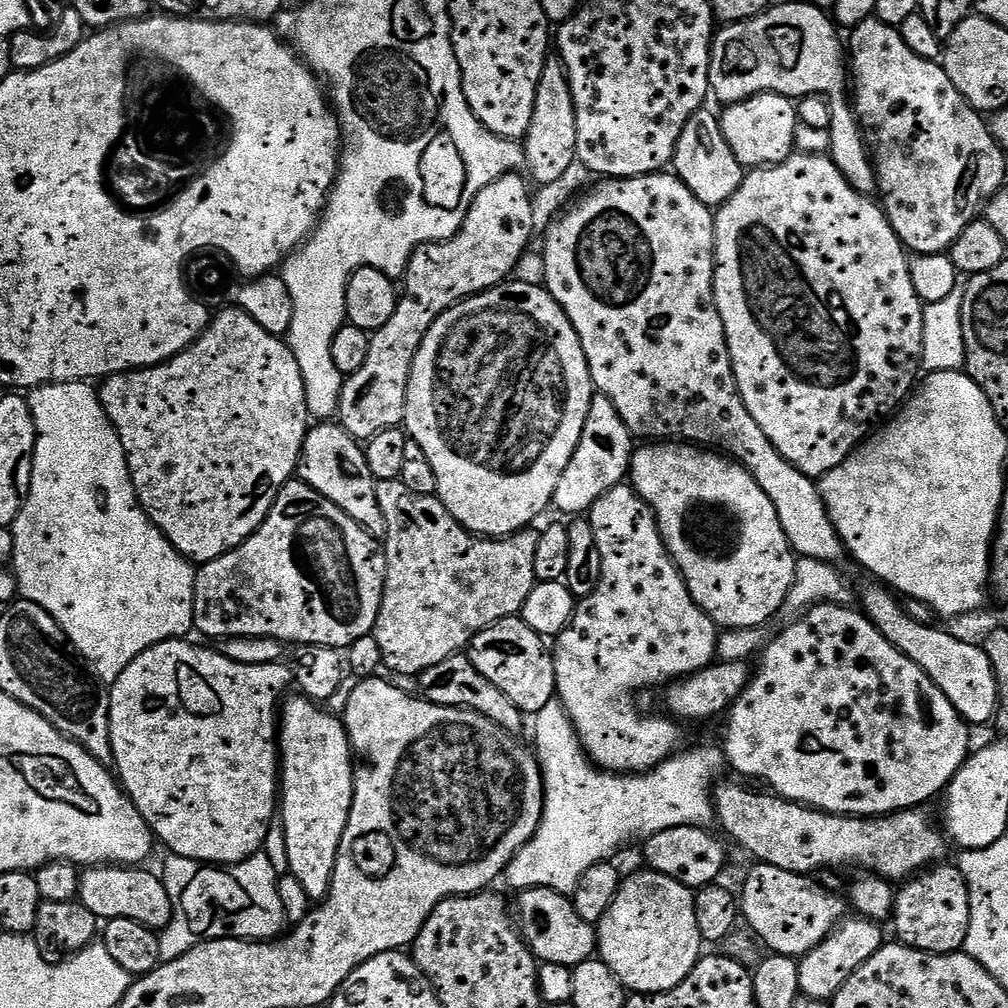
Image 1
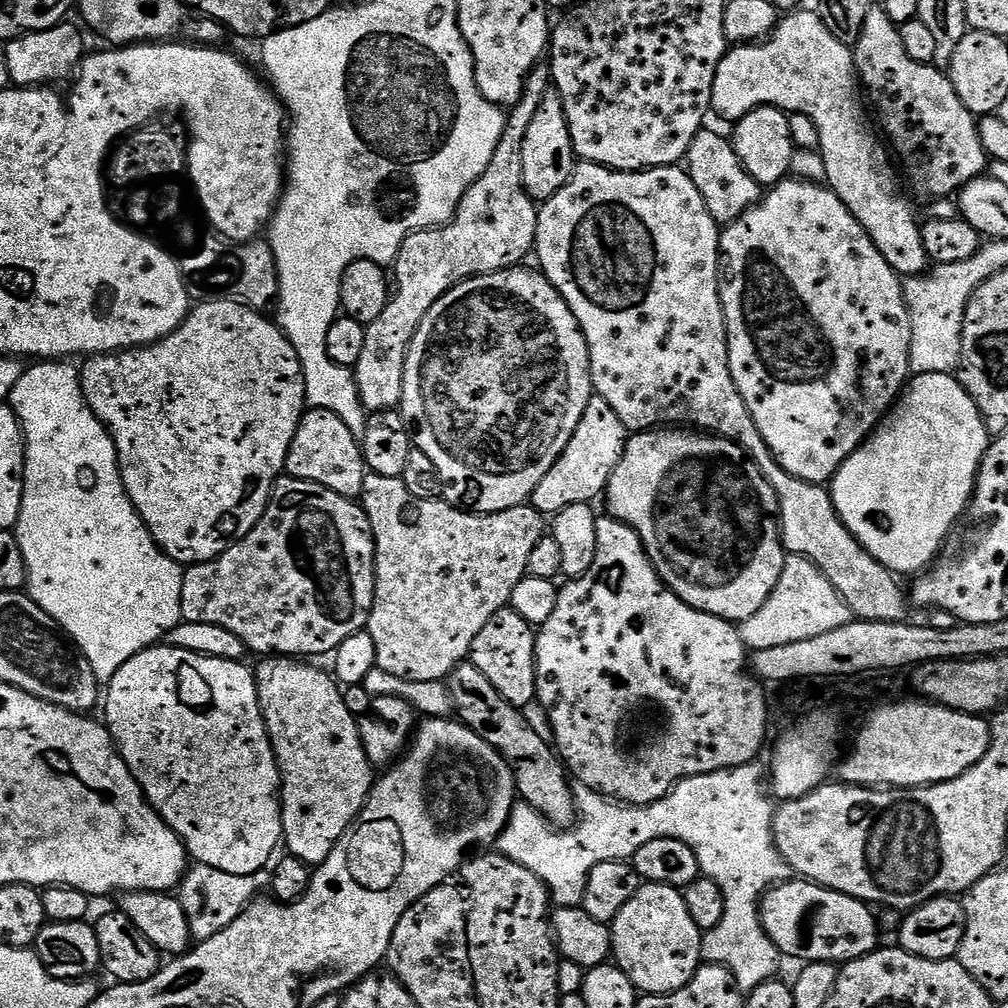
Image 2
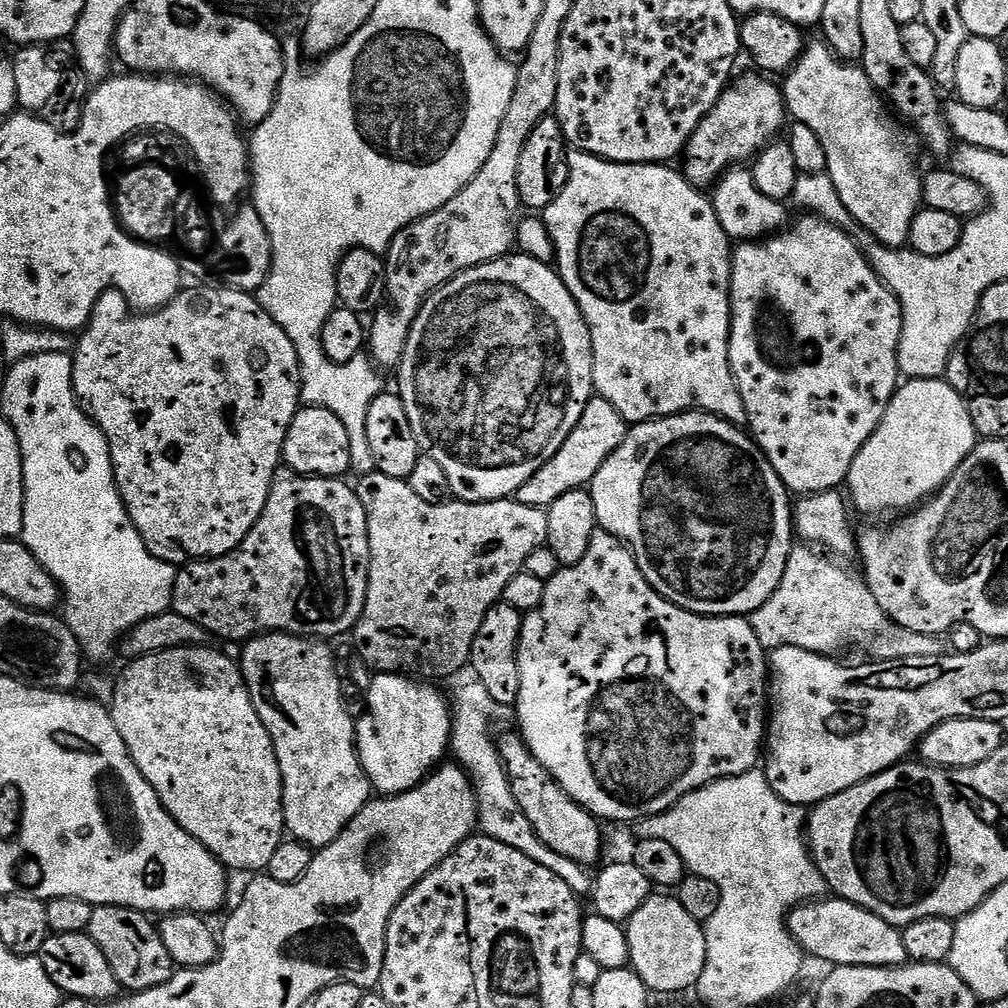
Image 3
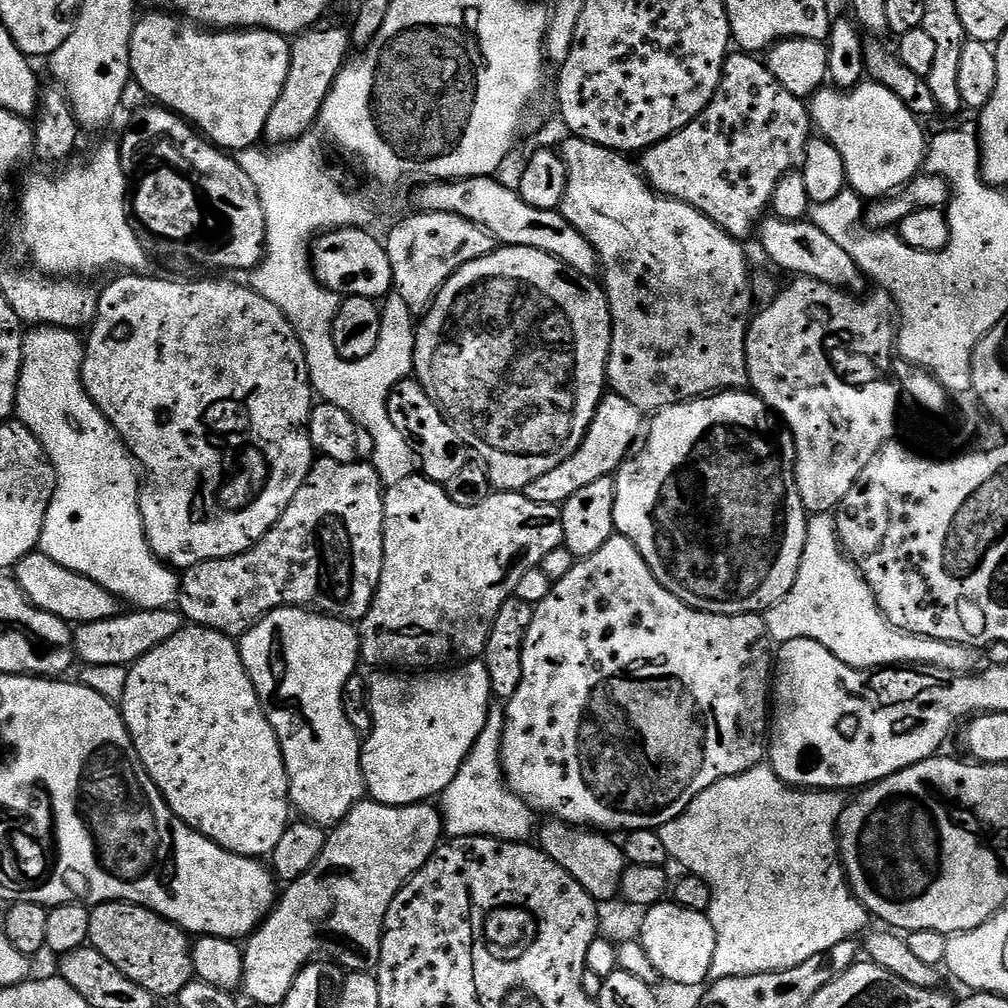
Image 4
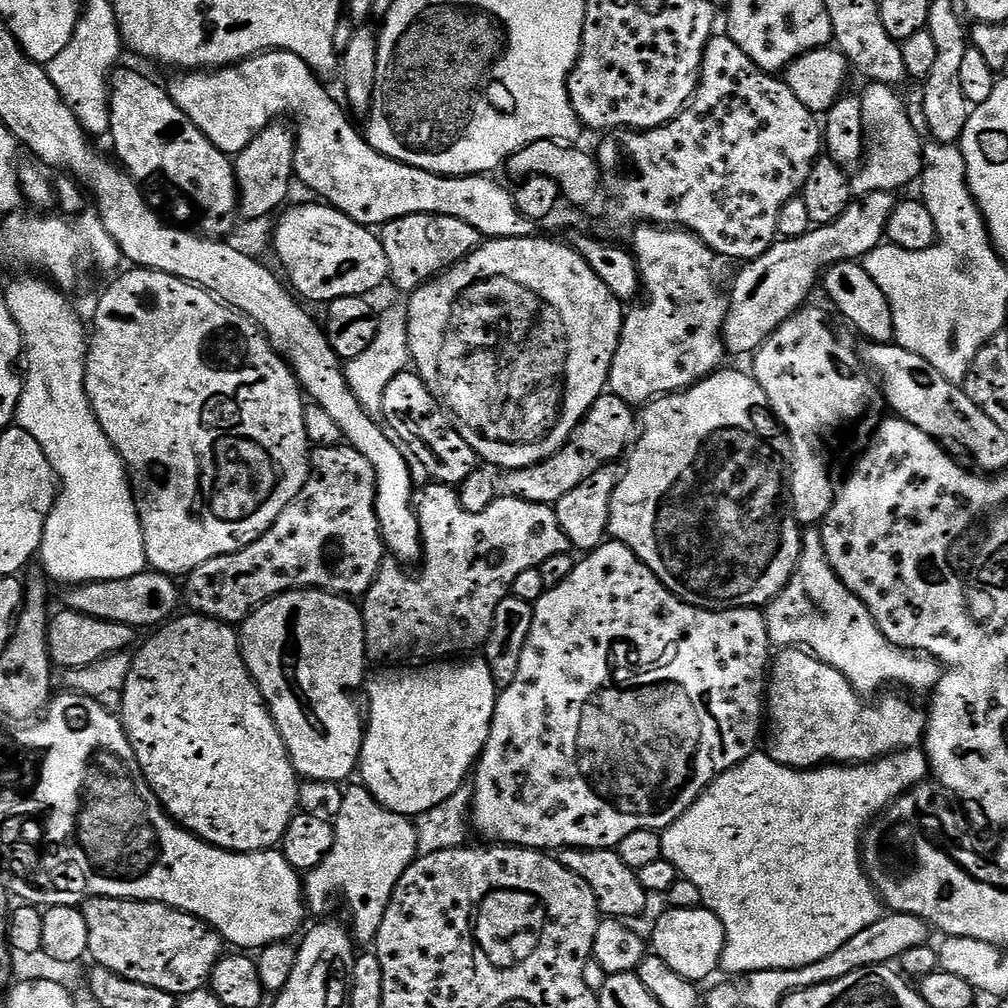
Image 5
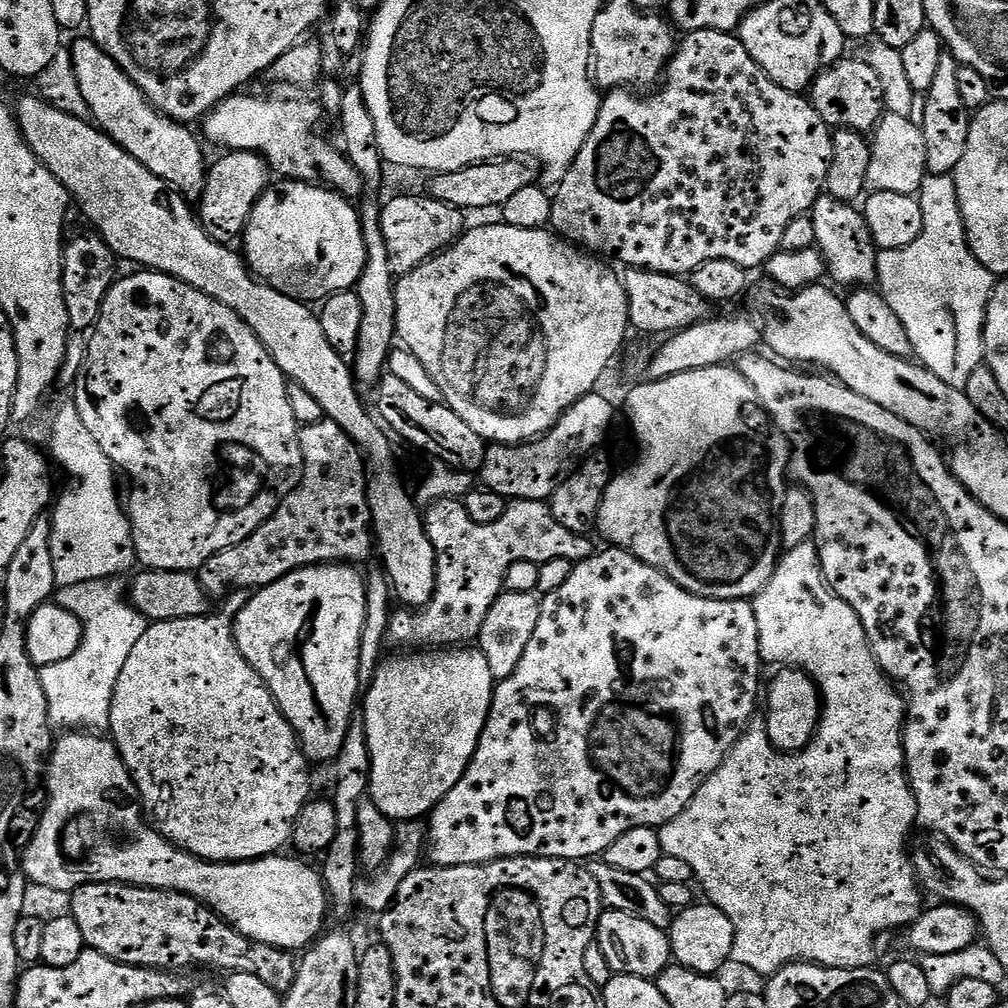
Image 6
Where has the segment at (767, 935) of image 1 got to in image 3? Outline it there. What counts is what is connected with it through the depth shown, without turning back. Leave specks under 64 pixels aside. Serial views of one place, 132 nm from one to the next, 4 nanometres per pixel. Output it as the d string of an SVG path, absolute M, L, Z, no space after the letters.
M828 899L799 904L788 913L788 933L799 942L809 957L817 956L825 960L828 966L841 968L899 968L901 964L909 963L904 933L897 925L848 900Z

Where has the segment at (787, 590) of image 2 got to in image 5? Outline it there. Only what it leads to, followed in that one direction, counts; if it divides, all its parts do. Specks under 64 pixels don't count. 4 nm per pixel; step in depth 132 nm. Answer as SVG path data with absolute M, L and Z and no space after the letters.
M820 528L803 529L800 557L790 582L766 608L768 639L776 646L799 646L822 662L834 666L861 694L879 693L883 684L893 680L908 688L935 689L942 675L939 660L925 658L911 650L899 648L874 622L870 610L834 574L822 546Z

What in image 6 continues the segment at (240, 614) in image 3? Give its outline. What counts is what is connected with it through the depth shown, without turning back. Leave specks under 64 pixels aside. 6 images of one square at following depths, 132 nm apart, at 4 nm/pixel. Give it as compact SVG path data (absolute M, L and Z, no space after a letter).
M325 418L319 420L316 424L305 424L300 428L300 449L304 455L304 473L300 479L300 485L298 485L298 487L274 510L274 514L267 522L262 526L258 526L258 530L254 530L254 534L250 534L250 538L238 542L238 546L230 546L226 550L214 554L214 558L210 558L199 568L198 579L209 597L216 598L216 596L228 596L231 592L245 591L244 593L247 593L249 590L259 590L270 586L274 582L278 582L278 578L286 578L286 574L290 574L294 570L309 568L315 564L342 563L349 566L356 566L359 565L359 560L366 559L371 552L373 555L374 533L372 530L372 515L370 514L370 506L368 505L368 491L366 490L364 456L356 449L356 443L348 437L346 430L342 430L342 426L338 426L334 421Z

